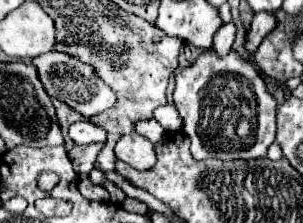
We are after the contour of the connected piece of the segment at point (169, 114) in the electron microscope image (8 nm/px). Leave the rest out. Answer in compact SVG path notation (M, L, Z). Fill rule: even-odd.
M166 103L166 105L162 105L162 107L156 109L156 121L166 131L178 131L178 129L182 129L182 119L180 119L176 107L170 105L170 103Z

